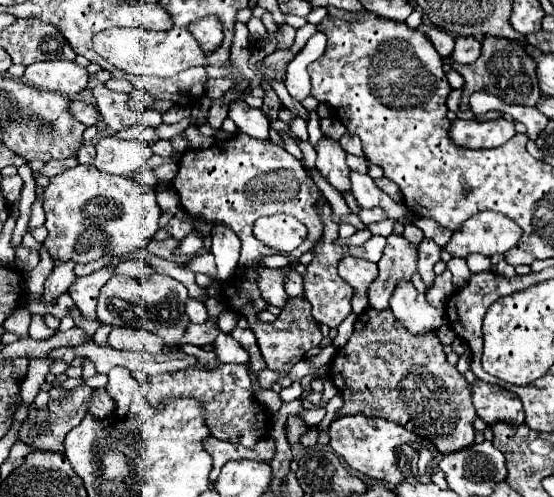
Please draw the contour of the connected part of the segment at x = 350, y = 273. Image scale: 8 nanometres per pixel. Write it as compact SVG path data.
M343 258L339 264L339 276L355 290L353 296L353 312L363 314L369 308L367 288L377 278L377 264L361 260L361 258Z

